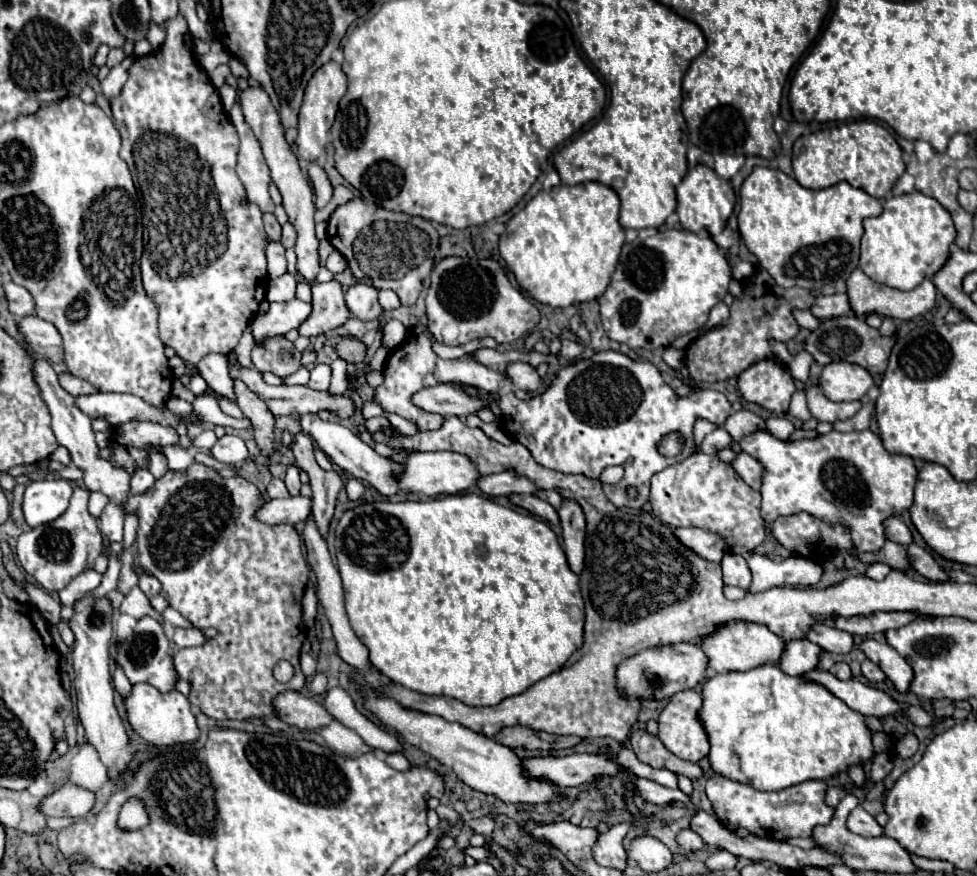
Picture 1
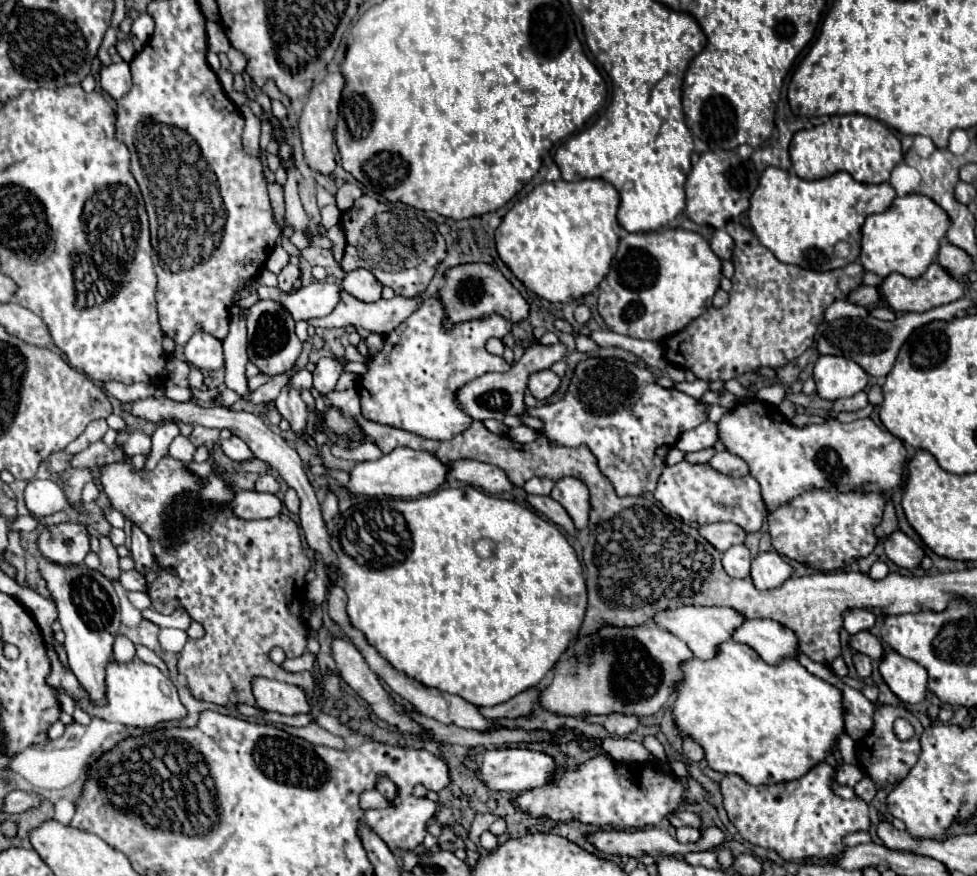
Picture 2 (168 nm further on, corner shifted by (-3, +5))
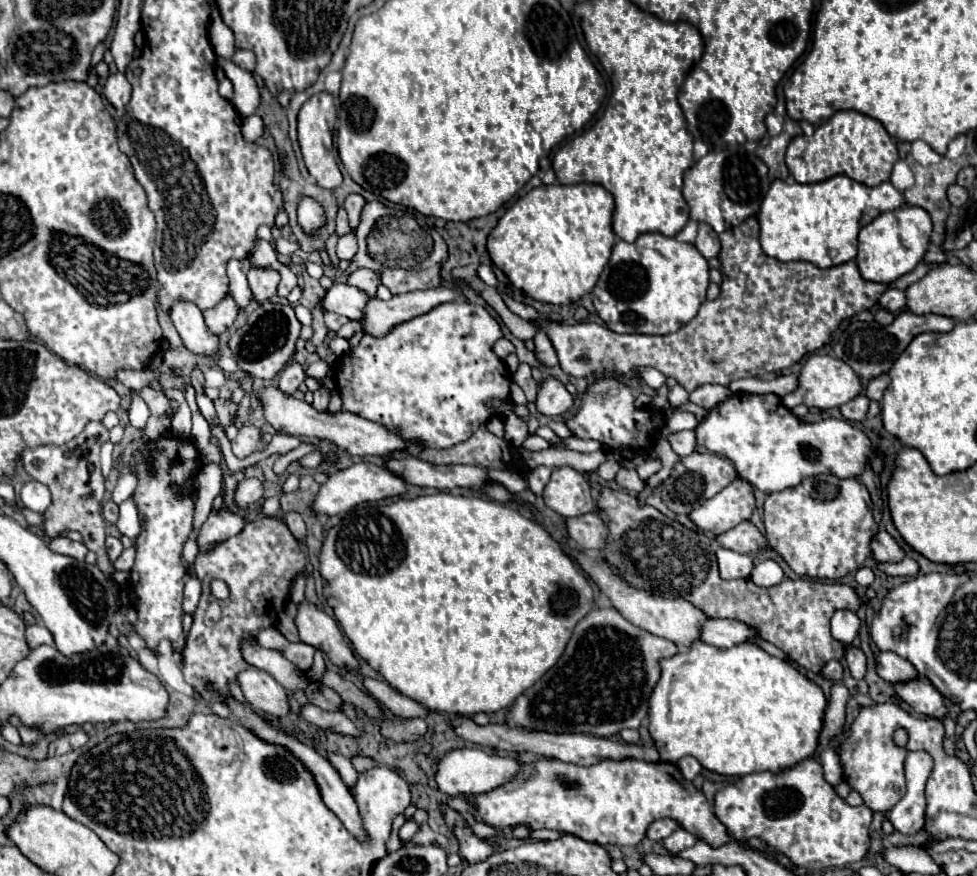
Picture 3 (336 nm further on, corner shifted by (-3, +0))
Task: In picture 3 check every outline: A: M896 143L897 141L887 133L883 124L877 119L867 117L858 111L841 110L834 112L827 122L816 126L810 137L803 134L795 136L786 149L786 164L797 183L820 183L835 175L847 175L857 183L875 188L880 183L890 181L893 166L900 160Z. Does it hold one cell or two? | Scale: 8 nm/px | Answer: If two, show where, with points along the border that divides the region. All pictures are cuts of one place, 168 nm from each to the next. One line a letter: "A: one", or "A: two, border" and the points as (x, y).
A: one

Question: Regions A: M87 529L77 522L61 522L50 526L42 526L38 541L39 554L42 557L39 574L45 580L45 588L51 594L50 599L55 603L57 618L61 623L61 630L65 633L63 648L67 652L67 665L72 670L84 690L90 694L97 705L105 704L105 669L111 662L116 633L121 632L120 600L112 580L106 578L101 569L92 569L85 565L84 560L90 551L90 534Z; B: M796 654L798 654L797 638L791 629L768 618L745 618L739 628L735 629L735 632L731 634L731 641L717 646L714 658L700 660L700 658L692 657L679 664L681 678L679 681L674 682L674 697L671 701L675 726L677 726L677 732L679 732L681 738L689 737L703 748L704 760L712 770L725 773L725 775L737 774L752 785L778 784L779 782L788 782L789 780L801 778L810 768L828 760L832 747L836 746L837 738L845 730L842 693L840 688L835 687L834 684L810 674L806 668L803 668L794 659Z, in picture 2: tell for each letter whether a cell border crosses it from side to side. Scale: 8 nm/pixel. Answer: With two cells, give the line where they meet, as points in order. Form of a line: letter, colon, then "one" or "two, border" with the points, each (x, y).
A: two, border (42, 559), (46, 558), (62, 565), (83, 563)
B: two, border (731, 641), (746, 643), (767, 663), (776, 664), (785, 657), (793, 658)

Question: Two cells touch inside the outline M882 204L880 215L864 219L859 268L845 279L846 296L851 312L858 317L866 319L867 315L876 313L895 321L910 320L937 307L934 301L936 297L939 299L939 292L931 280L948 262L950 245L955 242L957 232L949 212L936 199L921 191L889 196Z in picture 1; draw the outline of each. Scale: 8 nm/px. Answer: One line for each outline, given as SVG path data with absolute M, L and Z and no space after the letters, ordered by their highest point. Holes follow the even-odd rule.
M921 191L889 196L882 204L880 215L864 219L859 269L876 283L910 291L925 279L932 280L946 265L957 232L949 212L936 199Z
M859 268L855 269L848 279L845 279L845 287L851 312L865 319L867 315L876 313L883 318L889 317L895 321L910 320L933 310L937 307L934 303L936 297L939 299L939 292L931 279L925 279L923 283L910 291L900 291L888 285L876 283L876 280L870 279Z

